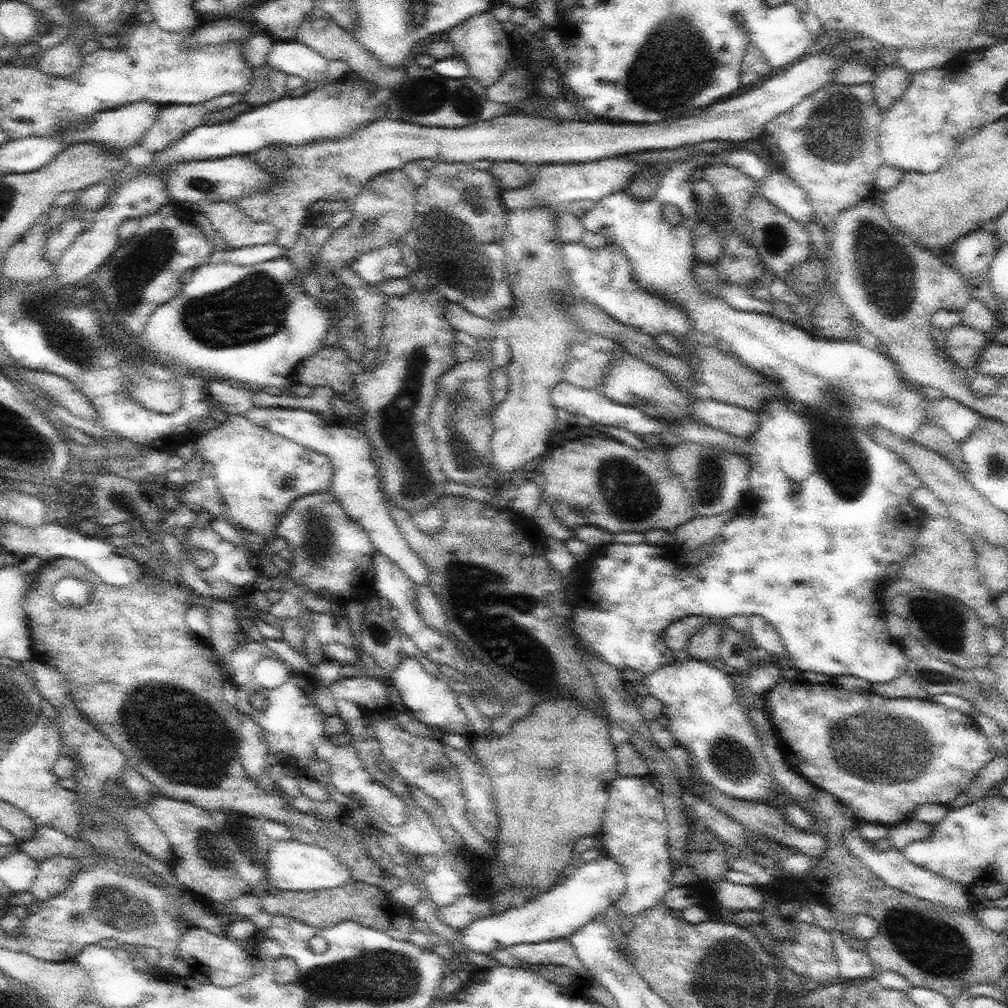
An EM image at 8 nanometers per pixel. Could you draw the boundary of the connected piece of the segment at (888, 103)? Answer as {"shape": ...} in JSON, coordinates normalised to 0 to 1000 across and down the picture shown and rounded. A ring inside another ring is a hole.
{"shape":[[[889,64],[872,66],[871,77],[865,83],[867,99],[877,111],[885,107],[905,84],[905,74],[903,70]]]}

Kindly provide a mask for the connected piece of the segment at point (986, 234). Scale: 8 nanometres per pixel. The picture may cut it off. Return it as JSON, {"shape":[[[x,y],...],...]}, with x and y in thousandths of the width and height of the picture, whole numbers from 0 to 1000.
{"shape":[[[983,223],[976,224],[961,230],[946,242],[941,258],[958,278],[979,274],[991,246],[989,232],[984,227]]]}

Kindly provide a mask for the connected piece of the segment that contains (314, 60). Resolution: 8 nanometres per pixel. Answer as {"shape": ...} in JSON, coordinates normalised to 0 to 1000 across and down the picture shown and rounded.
{"shape":[[[293,40],[274,41],[274,44],[270,46],[270,52],[266,54],[265,63],[270,67],[285,72],[287,75],[298,75],[303,81],[310,81],[310,83],[319,84],[323,80],[329,79],[324,72],[327,61],[313,50]]]}

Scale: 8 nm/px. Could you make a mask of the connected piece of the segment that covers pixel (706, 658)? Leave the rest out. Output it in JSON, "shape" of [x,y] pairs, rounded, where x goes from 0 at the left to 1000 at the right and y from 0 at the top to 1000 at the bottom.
{"shape":[[[701,619],[685,634],[682,647],[684,653],[708,659],[715,653],[713,649],[717,622],[714,619]]]}

